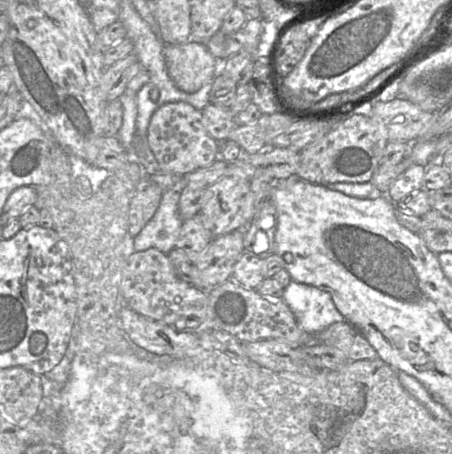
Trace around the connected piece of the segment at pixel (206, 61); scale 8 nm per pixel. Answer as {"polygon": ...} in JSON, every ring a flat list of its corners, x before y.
{"polygon":[[189,40,181,45,165,45,168,73,175,85,186,93,195,93,213,80,220,69,219,61,205,44]]}

